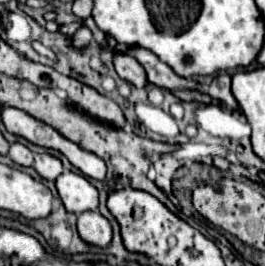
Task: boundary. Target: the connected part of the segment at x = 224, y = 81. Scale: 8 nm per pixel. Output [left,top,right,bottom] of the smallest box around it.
[208,72,236,106]

